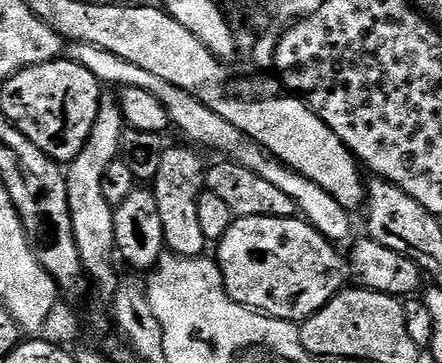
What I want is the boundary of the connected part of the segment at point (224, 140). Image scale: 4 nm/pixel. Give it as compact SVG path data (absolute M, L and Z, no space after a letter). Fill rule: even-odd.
M69 43L67 55L74 63L83 65L83 69L95 73L95 77L103 85L114 83L117 89L134 87L151 93L166 110L170 124L174 128L177 126L189 138L186 140L190 144L201 149L210 147L213 151L222 151L225 154L222 156L228 157L232 162L259 173L259 177L263 177L263 181L268 181L270 185L275 185L275 189L287 193L287 197L291 197L291 201L295 201L298 212L312 223L314 229L330 243L341 245L344 239L350 238L349 240L352 240L354 238L354 216L347 209L343 209L343 205L339 205L339 201L335 201L335 197L331 197L331 193L319 189L319 185L315 185L315 181L307 181L307 177L295 173L290 167L285 167L268 151L264 151L254 139L247 137L239 129L235 129L235 125L231 125L231 121L223 121L223 117L219 117L219 113L211 113L211 109L207 109L207 105L203 105L203 101L199 101L191 93L179 89L179 85L171 85L171 81L163 81L163 77L154 77L152 73L147 73L147 69L139 69L139 65L131 65L131 61L123 61L123 57L115 57L115 53L107 53L107 49L99 49L99 45Z

